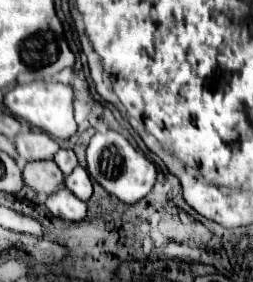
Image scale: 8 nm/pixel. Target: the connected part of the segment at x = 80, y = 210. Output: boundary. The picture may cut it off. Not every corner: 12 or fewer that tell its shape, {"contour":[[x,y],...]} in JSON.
{"contour":[[66,187],[48,195],[46,207],[66,221],[84,221],[88,213]]}

